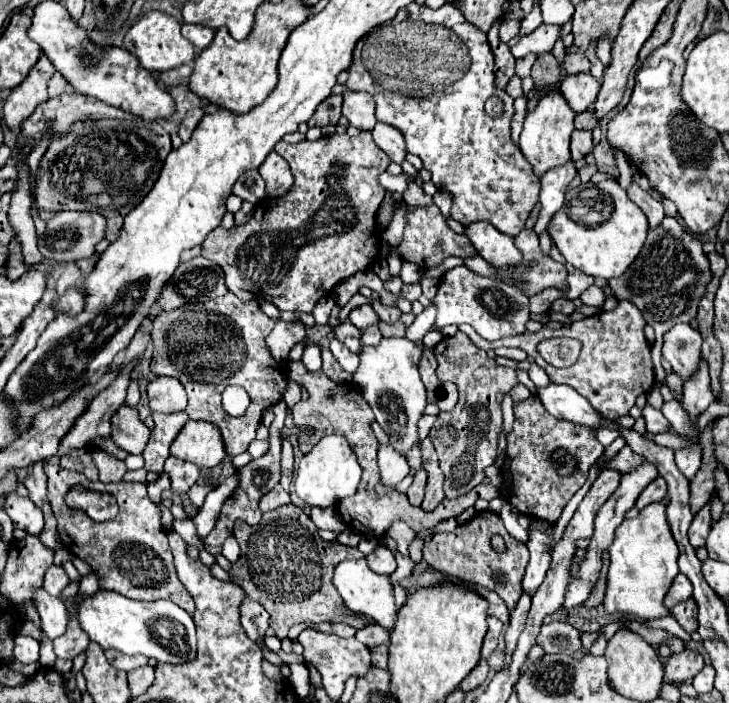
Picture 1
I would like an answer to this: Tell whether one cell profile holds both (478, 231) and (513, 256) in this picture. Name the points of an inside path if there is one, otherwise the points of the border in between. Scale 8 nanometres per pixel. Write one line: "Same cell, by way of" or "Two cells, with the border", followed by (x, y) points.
Same cell, by way of (486, 238)

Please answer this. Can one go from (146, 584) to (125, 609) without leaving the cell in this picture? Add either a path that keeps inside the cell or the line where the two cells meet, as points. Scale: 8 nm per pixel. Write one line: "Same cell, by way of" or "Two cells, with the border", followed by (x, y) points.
Two cells, with the border (100, 589), (108, 590), (133, 600), (147, 602), (162, 599), (170, 600), (193, 617)

